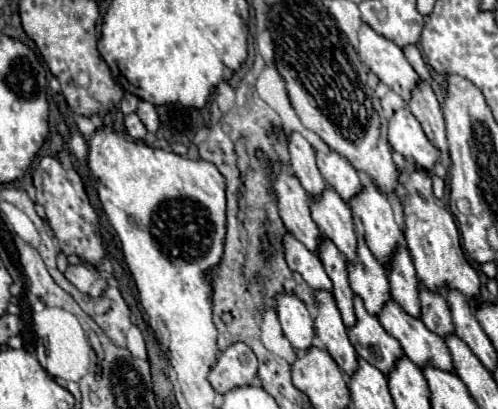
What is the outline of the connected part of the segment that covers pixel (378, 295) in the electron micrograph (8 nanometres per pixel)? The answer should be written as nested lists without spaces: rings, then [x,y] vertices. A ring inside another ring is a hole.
[[[358,237],[356,255],[356,263],[348,263],[348,279],[352,291],[362,297],[366,311],[376,315],[376,311],[384,305],[384,299],[390,295],[388,277],[384,275],[384,265],[380,265],[380,261],[372,255],[362,237]]]

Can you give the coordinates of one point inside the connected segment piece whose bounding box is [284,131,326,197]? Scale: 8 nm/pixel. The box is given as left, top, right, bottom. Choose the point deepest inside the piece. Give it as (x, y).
(302, 160)

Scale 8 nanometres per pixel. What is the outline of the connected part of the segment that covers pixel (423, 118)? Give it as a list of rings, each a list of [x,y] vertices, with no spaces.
[[[418,79],[408,107],[412,115],[420,121],[428,139],[442,151],[442,163],[450,163],[446,153],[448,145],[446,145],[446,133],[444,133],[444,117],[442,117],[442,109],[432,85]]]

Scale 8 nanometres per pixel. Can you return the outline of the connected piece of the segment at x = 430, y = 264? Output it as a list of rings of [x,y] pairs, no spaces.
[[[414,169],[404,183],[406,189],[406,205],[404,205],[404,237],[408,243],[408,251],[412,255],[416,273],[420,281],[432,289],[438,291],[442,287],[458,289],[470,299],[480,299],[480,279],[478,273],[468,263],[462,245],[460,245],[460,233],[456,229],[456,223],[452,215],[436,201],[432,193],[432,177],[426,169]]]

